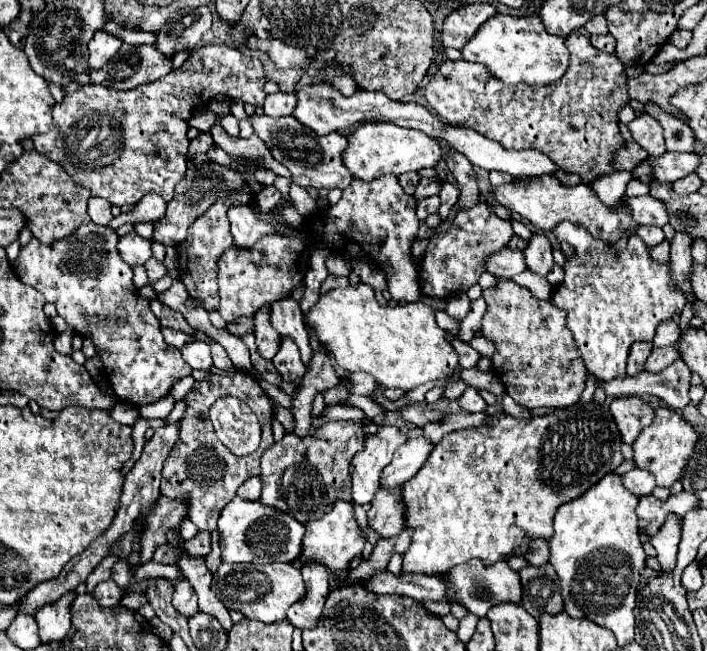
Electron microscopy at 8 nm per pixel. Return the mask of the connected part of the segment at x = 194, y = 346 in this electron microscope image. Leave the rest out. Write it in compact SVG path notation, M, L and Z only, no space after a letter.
M196 340L192 344L186 344L182 348L182 356L190 364L190 368L198 368L206 372L212 368L212 356L210 356L210 348L206 342Z

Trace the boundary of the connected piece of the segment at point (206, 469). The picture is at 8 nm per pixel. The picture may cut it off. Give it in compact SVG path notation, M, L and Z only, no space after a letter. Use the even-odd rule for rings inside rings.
M206 376L204 380L196 382L194 388L186 394L186 402L188 402L188 410L182 418L180 440L176 442L176 446L170 452L170 456L164 464L164 470L162 470L162 476L164 476L162 478L162 494L168 498L186 498L188 506L190 506L188 516L198 526L198 530L214 532L216 520L218 520L222 508L236 496L238 484L242 484L250 476L260 474L260 456L266 448L270 448L274 444L272 428L270 428L272 406L270 406L268 396L260 390L258 382L254 378L250 380L250 376ZM228 394L244 400L252 408L252 412L260 418L260 424L262 424L260 448L254 454L244 456L244 458L234 456L226 446L222 446L210 424L210 416L208 416L210 406L214 404L214 400L228 396ZM200 484L210 484L210 488L206 486L206 492L210 490L210 494L206 494L204 500L200 498Z

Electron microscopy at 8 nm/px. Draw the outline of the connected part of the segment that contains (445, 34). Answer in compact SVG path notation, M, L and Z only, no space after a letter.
M470 4L460 10L454 10L446 20L442 28L442 42L446 48L462 50L464 44L474 38L474 32L496 14L496 8L492 4Z

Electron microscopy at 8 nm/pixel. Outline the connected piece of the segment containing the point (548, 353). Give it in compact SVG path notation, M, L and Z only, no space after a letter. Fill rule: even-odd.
M498 278L482 296L488 304L482 318L482 334L496 344L492 364L506 386L506 394L526 410L576 404L586 386L588 372L574 348L572 332L566 326L566 312L546 300L534 298L528 288L508 278Z

